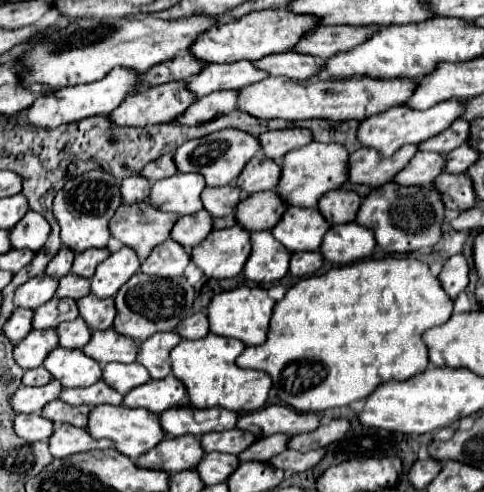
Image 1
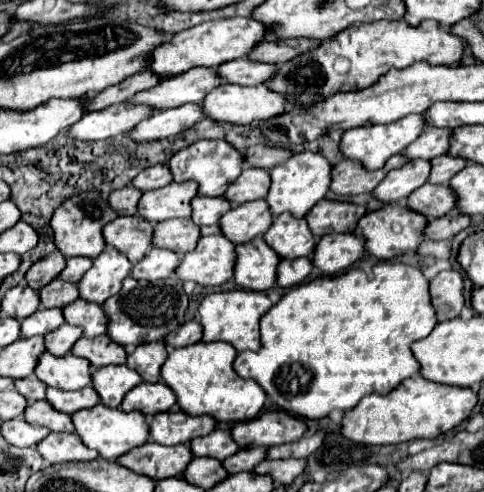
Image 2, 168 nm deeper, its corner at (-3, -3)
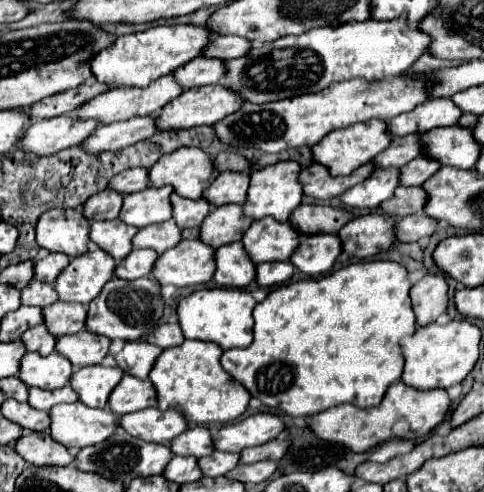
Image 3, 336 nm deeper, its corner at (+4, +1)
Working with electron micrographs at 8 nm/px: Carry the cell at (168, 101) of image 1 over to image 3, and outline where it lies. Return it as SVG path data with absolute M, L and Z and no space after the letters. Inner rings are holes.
M56 116L52 120L32 120L22 134L18 148L48 156L82 144L98 128L96 120L76 120L76 116Z

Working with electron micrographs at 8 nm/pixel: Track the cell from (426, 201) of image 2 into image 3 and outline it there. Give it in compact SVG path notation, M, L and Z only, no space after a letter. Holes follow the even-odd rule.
M398 186L394 196L386 202L380 204L384 214L390 216L408 216L408 214L416 214L424 210L424 204L428 202L428 192L424 192L422 186L416 188L406 188L406 186Z

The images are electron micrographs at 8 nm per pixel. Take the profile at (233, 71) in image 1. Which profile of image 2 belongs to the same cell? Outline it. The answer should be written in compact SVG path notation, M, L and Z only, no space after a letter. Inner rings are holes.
M191 68L183 76L171 76L171 80L161 80L157 86L137 92L127 104L145 104L153 110L169 110L189 102L203 100L211 88L217 88L223 80L217 76L215 68Z

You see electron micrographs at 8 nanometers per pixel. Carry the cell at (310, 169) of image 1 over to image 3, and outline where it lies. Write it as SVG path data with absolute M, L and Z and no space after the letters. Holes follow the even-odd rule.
M280 160L276 164L254 170L250 188L248 188L248 200L244 204L244 214L254 220L260 220L264 216L274 216L276 220L286 222L292 210L302 202L302 196L304 196L304 192L300 192L300 180L298 180L300 172L302 172L302 166L296 160Z

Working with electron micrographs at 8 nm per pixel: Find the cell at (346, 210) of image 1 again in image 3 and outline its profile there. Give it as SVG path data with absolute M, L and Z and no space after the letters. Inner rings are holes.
M302 204L292 212L290 222L302 234L336 234L352 218L354 214L344 208L324 204Z

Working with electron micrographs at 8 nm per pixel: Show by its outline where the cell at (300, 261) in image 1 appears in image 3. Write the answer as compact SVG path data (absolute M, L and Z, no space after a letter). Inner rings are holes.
M268 262L256 266L256 282L260 286L276 286L290 280L294 268L288 262Z

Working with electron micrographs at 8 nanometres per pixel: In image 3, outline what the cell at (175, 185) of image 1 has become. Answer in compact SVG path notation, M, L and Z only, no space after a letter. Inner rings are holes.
M148 186L140 192L126 194L124 206L118 218L138 228L144 228L154 222L166 222L168 218L172 218L170 194L172 194L172 188L168 186L162 186L162 188Z

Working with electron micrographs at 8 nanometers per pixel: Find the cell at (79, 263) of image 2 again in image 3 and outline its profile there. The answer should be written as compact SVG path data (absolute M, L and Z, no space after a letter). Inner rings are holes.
M48 254L44 260L36 262L36 280L46 282L46 284L54 284L56 276L60 276L60 272L70 264L70 258L64 254Z

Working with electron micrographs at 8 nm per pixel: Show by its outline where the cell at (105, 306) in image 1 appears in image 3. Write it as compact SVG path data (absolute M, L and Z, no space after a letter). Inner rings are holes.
M56 302L44 308L44 326L56 336L76 334L84 330L84 318L88 316L88 308L82 304Z

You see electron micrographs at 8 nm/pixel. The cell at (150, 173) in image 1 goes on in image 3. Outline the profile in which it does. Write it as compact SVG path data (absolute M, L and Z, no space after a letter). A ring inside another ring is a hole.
M128 168L110 180L110 188L116 192L122 192L122 194L140 192L146 186L148 186L148 170L146 168Z

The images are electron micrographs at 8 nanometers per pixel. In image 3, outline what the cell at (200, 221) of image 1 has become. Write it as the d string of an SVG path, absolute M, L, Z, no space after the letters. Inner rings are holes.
M174 220L144 226L134 236L136 248L152 248L158 254L164 254L168 248L174 248L180 242L182 242L182 230L176 228Z

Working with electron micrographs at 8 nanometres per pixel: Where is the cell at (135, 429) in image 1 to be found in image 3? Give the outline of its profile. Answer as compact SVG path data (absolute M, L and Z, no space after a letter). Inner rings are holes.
M80 402L56 404L50 410L50 434L68 450L80 450L108 440L118 430L118 416L110 410L88 408Z

